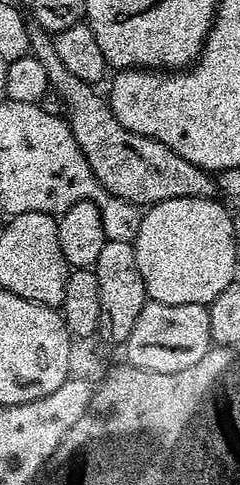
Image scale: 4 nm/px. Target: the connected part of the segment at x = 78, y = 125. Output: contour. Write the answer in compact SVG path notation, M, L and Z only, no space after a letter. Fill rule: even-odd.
M29 23L29 53L45 67L51 91L61 100L71 133L78 142L83 156L90 164L99 184L114 197L122 198L137 206L151 206L158 201L182 197L213 199L218 192L215 177L203 168L188 163L181 155L174 154L168 146L145 135L126 130L109 107L107 99L93 85L75 77L58 57L49 32ZM68 109L68 112L67 112Z

